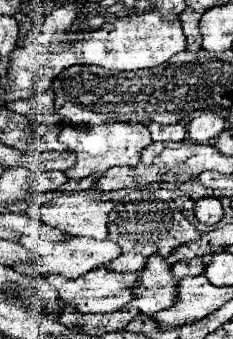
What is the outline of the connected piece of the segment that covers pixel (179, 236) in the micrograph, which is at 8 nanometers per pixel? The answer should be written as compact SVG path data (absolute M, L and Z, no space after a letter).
M139 200L139 202L129 202L133 206L131 212L121 212L125 208L119 208L119 212L111 214L109 220L109 236L107 240L113 240L121 244L123 252L117 256L109 268L113 272L137 272L139 268L145 266L145 256L157 254L157 256L169 256L171 250L175 250L181 244L193 242L201 236L201 232L183 216L183 212L175 206L173 200Z

